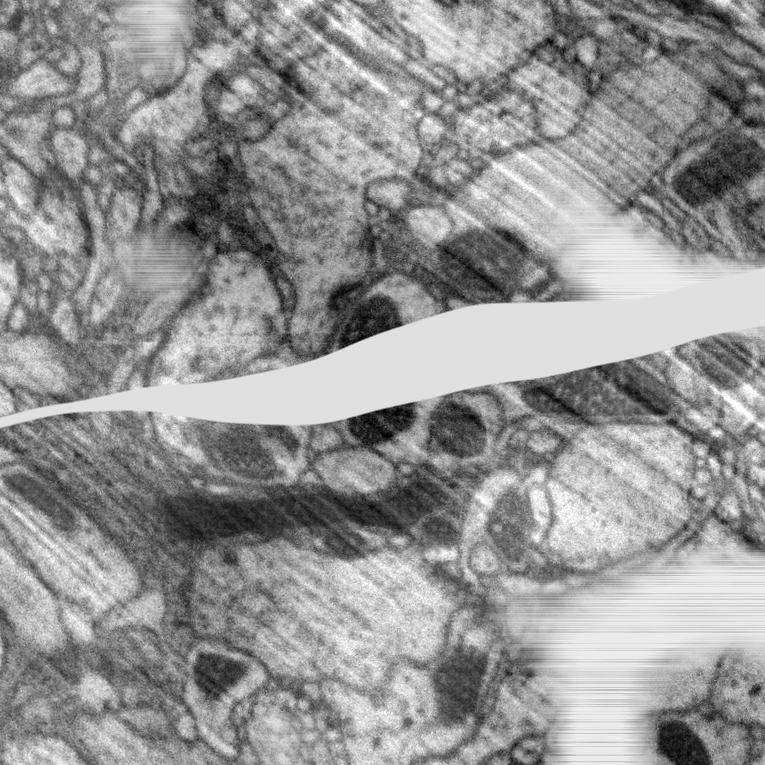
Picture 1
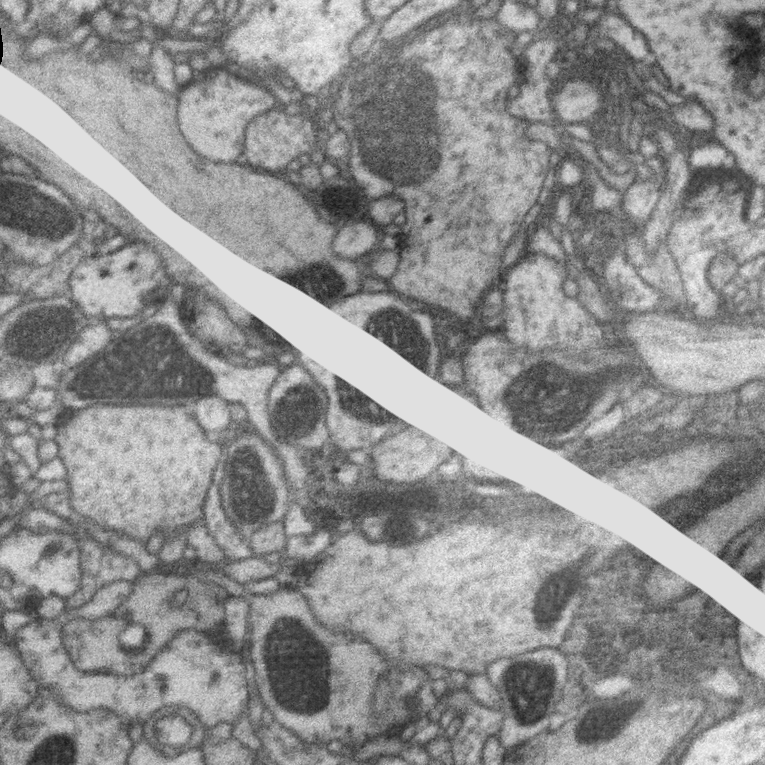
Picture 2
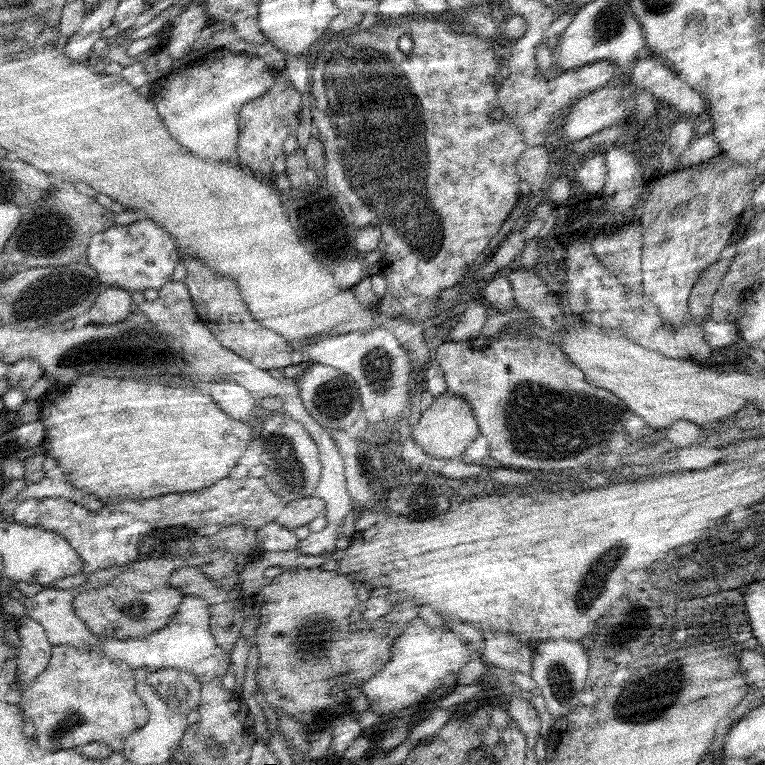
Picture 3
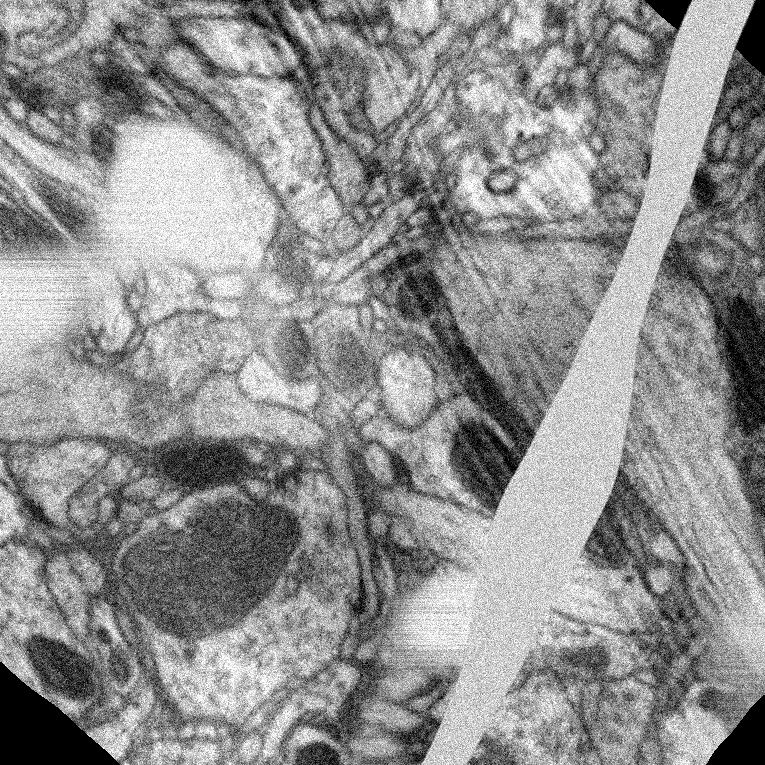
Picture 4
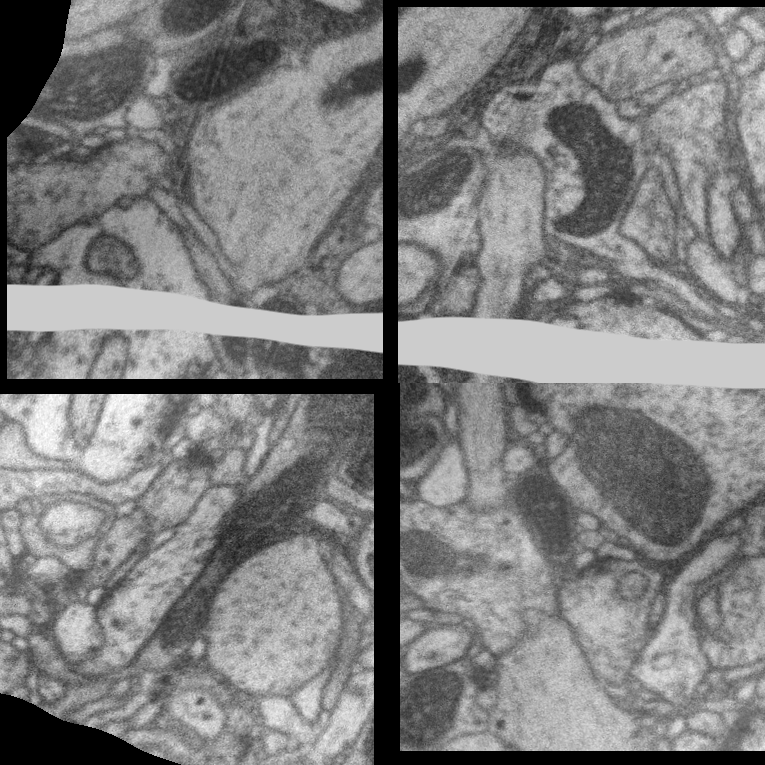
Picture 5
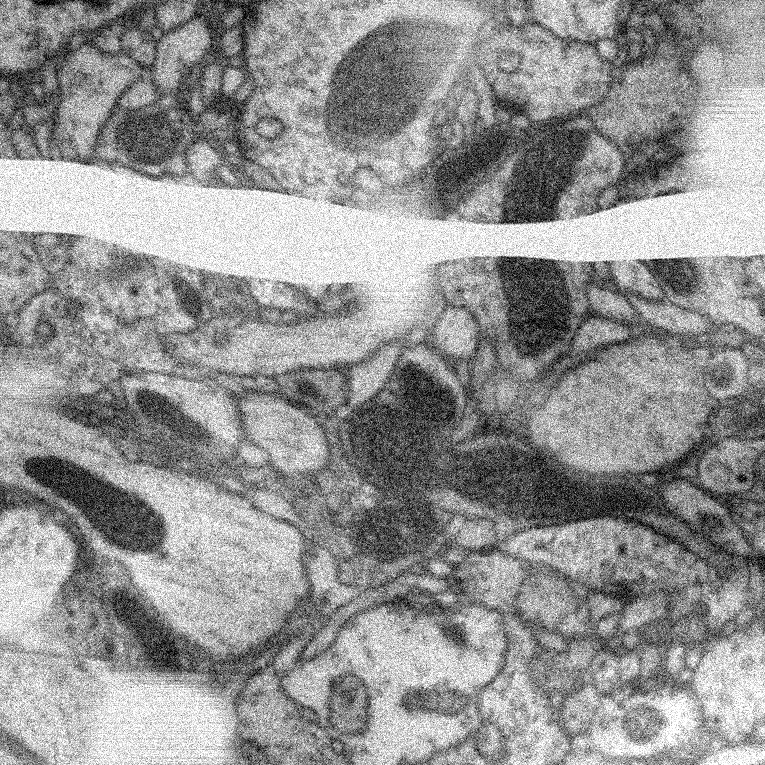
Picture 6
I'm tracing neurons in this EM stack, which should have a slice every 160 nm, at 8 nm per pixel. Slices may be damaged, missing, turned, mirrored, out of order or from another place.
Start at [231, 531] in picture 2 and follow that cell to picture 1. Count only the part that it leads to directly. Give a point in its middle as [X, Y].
[541, 513]

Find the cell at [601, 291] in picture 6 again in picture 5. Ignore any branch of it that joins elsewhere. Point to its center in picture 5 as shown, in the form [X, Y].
[404, 631]

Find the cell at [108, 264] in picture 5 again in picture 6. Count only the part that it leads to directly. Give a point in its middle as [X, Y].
[348, 711]

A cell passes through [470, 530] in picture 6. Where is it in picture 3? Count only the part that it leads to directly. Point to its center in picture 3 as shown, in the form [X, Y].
[300, 513]

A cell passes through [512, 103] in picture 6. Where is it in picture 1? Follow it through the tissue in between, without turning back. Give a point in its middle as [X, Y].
[560, 93]

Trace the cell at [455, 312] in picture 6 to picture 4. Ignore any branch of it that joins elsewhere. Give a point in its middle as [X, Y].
[257, 379]

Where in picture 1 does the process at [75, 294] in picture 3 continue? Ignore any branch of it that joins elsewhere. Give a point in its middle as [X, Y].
[726, 360]

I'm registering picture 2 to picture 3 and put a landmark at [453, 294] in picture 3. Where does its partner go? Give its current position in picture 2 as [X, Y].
[477, 278]

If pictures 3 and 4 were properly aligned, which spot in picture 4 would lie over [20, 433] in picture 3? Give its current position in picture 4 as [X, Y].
[84, 94]

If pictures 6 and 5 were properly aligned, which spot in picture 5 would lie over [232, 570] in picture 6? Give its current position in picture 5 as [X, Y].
[273, 173]

